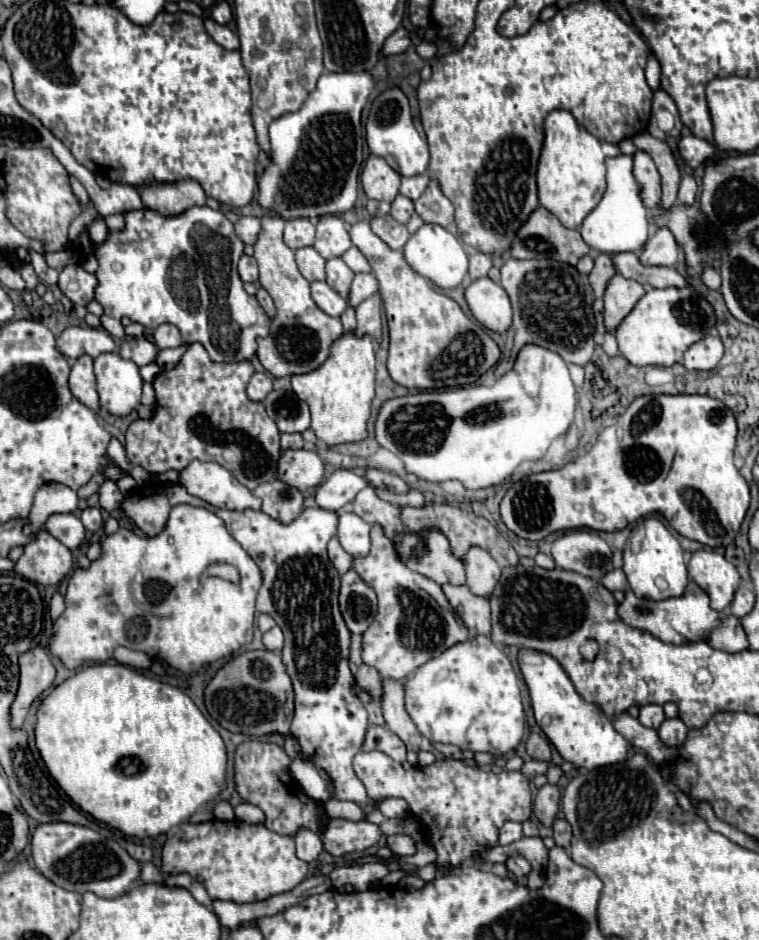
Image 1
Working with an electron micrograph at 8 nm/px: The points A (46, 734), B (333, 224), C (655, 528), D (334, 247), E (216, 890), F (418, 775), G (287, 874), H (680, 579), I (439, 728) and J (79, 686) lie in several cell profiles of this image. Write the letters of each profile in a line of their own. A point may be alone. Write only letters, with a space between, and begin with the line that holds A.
A J
B D
C H
E G
F
I

